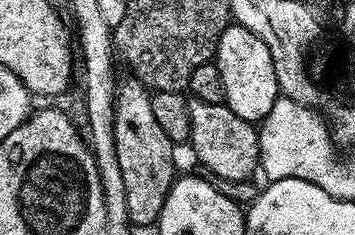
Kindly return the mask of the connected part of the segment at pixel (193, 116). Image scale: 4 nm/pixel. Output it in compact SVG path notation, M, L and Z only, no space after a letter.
M191 99L190 106L190 138L189 147L194 147L194 152L198 155L200 163L206 167L205 171L209 174L220 174L220 178L229 180L250 180L253 172L259 171L258 157L258 129L251 121L240 118L232 114L232 110L225 104L209 104Z

